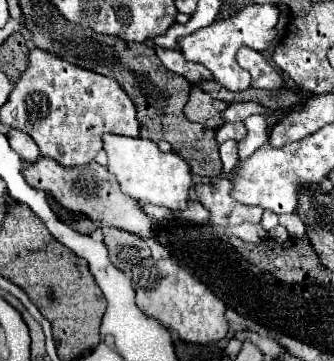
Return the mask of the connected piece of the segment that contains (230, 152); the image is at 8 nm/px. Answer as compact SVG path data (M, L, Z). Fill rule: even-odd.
M226 140L222 146L220 146L220 158L222 158L222 164L224 164L224 170L220 176L226 176L234 164L238 162L238 156L236 156L236 150L238 150L238 142L236 140Z

